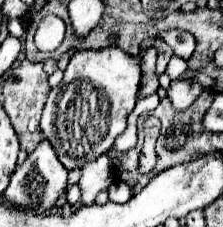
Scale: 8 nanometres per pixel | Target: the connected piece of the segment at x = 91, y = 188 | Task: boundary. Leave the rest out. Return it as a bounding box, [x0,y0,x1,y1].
[80,154,114,204]

